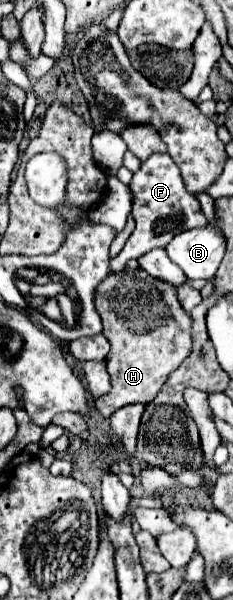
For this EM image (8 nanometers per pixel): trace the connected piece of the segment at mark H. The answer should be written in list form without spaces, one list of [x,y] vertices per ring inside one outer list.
[[[124,269],[122,273],[108,275],[96,289],[96,311],[102,317],[104,335],[110,341],[112,349],[106,357],[106,367],[112,377],[112,391],[106,397],[100,397],[96,401],[96,409],[110,417],[114,411],[118,411],[124,405],[130,403],[150,403],[156,393],[166,383],[168,375],[178,369],[178,365],[188,357],[192,349],[192,329],[190,329],[190,315],[182,309],[182,305],[176,299],[176,289],[172,285],[166,285],[162,281],[154,281],[144,269]]]

